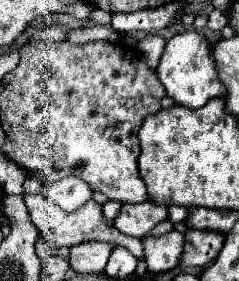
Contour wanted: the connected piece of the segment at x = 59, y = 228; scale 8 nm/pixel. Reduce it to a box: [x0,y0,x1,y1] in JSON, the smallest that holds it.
[23,193,145,259]

